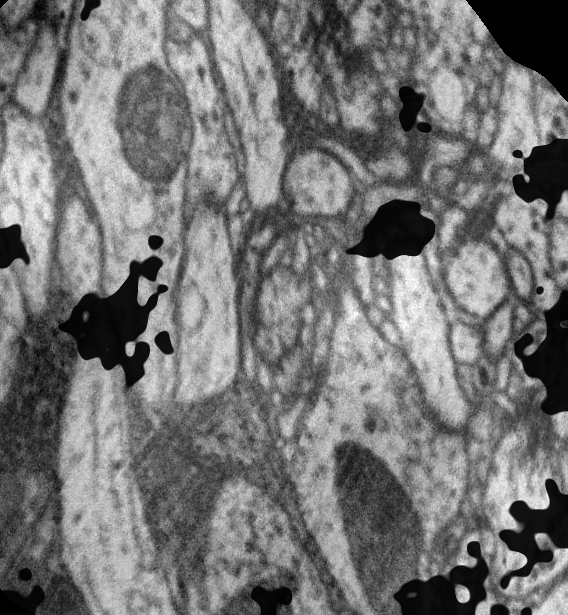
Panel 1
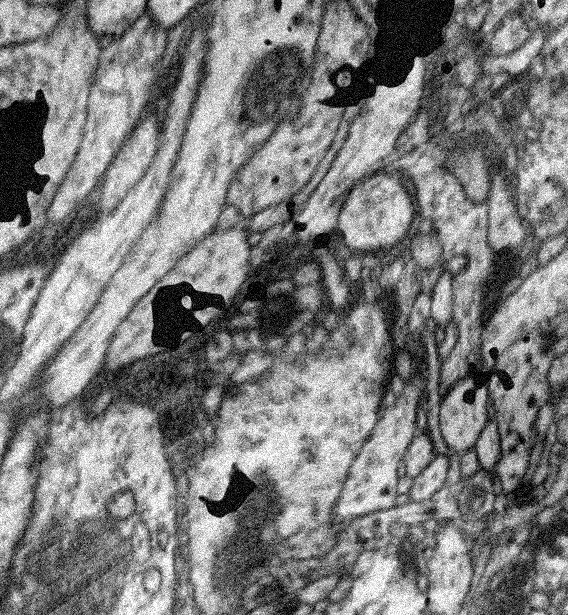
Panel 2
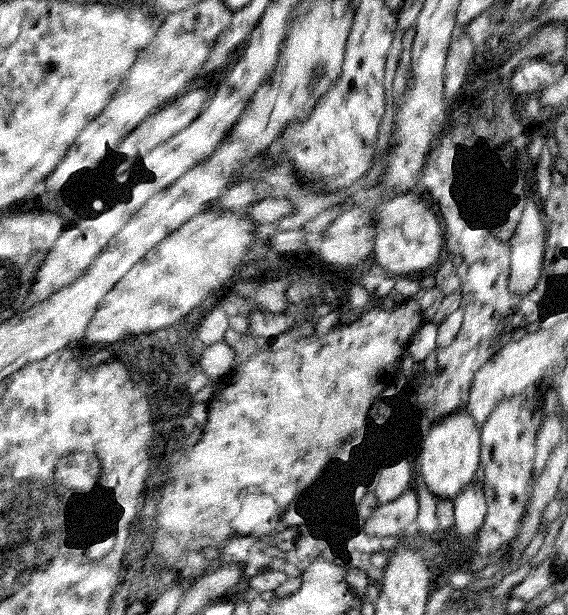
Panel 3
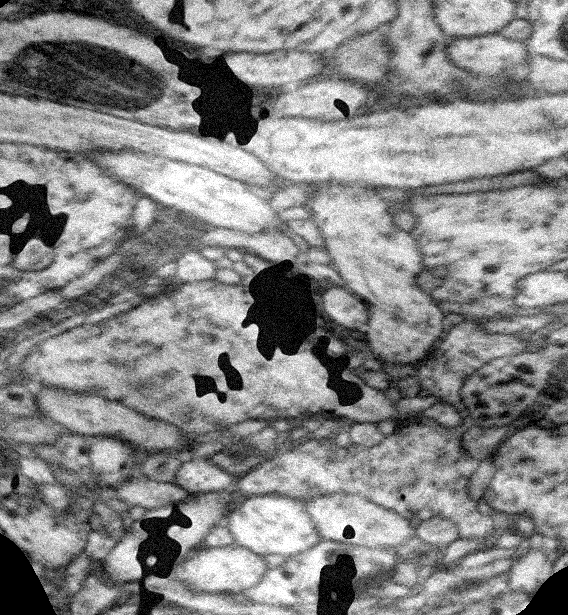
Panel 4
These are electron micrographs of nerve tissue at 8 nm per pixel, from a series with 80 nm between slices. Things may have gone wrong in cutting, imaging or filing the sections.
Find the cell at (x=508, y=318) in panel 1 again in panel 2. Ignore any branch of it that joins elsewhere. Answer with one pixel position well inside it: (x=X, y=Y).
(x=433, y=477)

